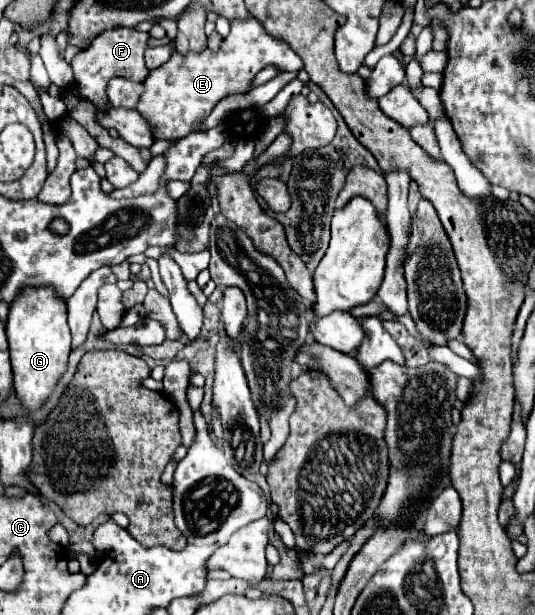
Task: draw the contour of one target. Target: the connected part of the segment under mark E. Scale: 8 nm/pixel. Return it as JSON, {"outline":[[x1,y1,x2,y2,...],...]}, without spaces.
{"outline":[[251,18,251,20,247,20,247,22,243,22,243,20,233,20,231,32,229,32,229,36,223,40,223,44,221,44,221,48,219,48,217,54,215,54,215,52,209,52,209,50,205,50,205,52,195,52,195,54,185,54,185,56,173,52,171,58,169,58,169,62,165,62,163,66,151,70,149,76,147,76,147,80,145,80,145,92,143,92,143,96,139,98,137,110,147,118,147,122,149,122,151,126,155,126,155,134,153,134,155,138,169,138,169,140,183,138,183,136,187,136,189,132,195,132,195,130,199,128,199,120,205,118,205,116,209,116,209,112,215,108,215,104,217,104,221,98,225,98,227,94,245,94,245,92,249,90,251,78,253,78,261,68,265,68,265,66,269,66,269,64,275,64,275,66,279,66,281,70,291,70,291,72,303,68,303,60,301,60,285,42,281,42,281,40,269,36,269,34,265,32,265,28,263,28,255,18]]}

